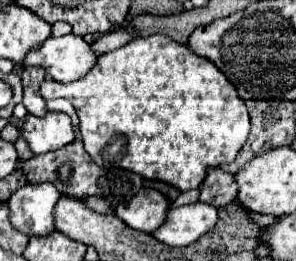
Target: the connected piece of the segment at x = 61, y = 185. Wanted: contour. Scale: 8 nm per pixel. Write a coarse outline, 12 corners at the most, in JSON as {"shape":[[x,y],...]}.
{"shape":[[79,138],[21,160],[31,184],[113,208],[143,186],[139,174],[97,166]]}

